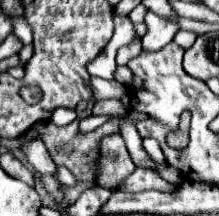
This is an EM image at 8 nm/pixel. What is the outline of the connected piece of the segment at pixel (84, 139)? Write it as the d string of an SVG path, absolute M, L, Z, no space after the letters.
M109 118L103 126L95 128L93 132L87 132L87 134L79 134L77 126L79 126L77 120L71 122L69 126L55 126L55 124L49 120L47 124L45 124L45 122L35 124L33 130L35 130L35 132L39 134L39 138L45 142L45 146L47 146L49 154L53 156L53 162L55 162L55 164L61 164L61 166L69 168L69 170L73 172L73 176L75 176L77 180L81 180L81 182L93 182L93 178L95 178L97 144L99 144L99 140L101 140L103 136L113 134L113 132L119 132L119 120Z

